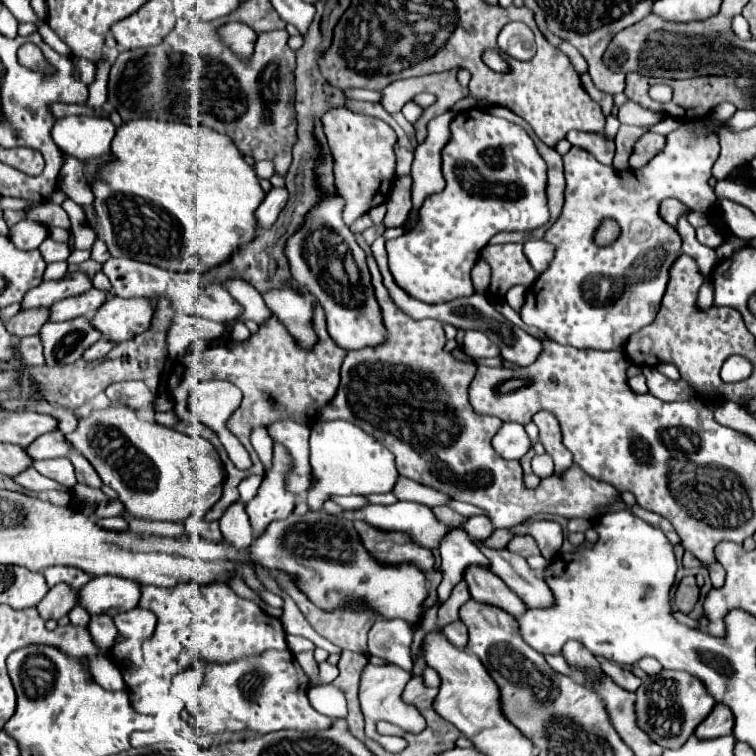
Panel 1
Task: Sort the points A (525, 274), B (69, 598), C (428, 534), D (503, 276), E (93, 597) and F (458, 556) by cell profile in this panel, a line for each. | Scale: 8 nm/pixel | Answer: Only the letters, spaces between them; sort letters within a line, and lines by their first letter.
A D
B
C
E
F

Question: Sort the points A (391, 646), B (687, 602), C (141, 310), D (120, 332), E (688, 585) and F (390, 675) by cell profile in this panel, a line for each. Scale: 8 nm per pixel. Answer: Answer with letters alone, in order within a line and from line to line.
A
B E
C D
F

